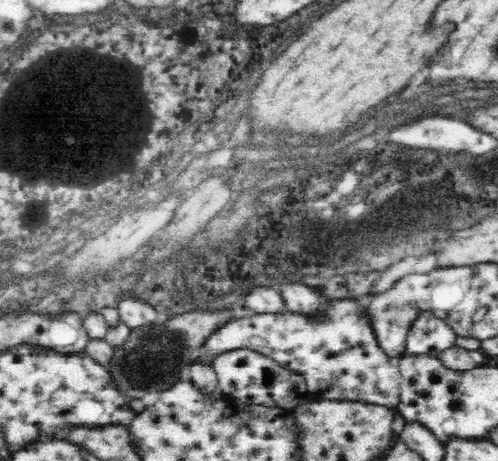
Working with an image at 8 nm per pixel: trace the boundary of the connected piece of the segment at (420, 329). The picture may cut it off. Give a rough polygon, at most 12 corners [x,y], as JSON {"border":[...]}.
{"border":[[428,311],[410,328],[404,354],[438,358],[459,333]]}

